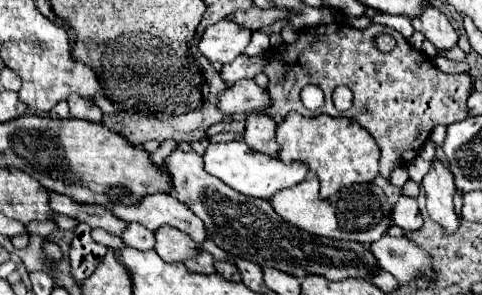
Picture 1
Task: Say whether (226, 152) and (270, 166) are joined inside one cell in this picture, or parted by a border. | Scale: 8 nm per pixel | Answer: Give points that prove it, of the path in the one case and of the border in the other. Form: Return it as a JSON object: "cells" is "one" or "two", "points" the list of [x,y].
{"cells":"one","points":[[248,163]]}

